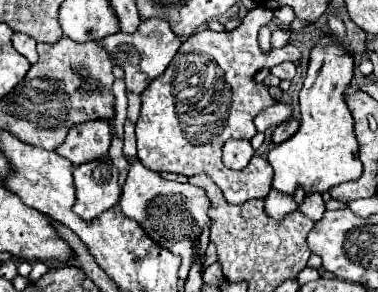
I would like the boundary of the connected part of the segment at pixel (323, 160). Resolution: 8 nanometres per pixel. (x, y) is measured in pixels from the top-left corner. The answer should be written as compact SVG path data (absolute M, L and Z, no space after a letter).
M324 37L312 49L308 75L300 91L300 129L266 155L266 161L274 169L272 189L286 195L294 195L298 187L302 187L306 195L326 193L332 187L354 181L362 175L358 139L354 135L354 117L344 99L352 71L354 63L348 49L338 45L334 39Z

